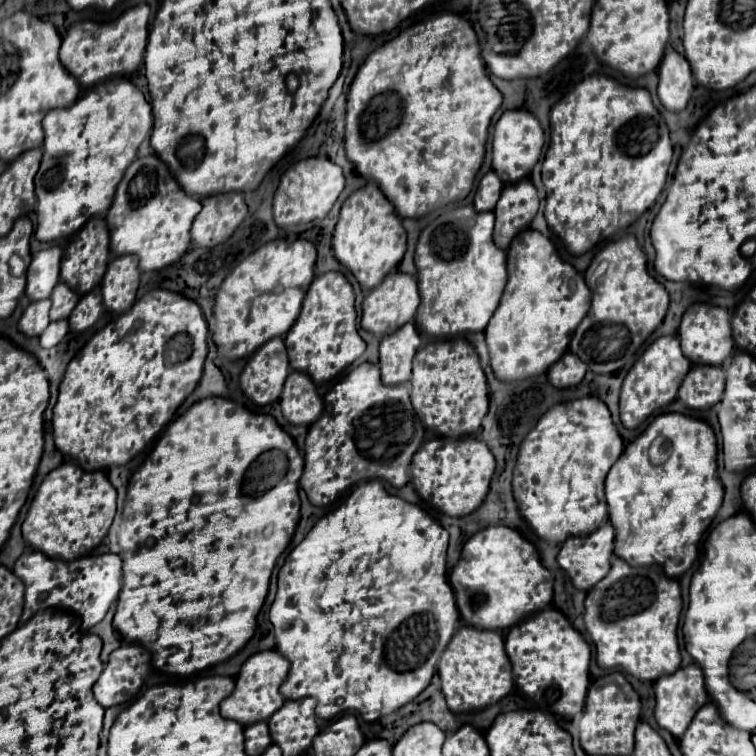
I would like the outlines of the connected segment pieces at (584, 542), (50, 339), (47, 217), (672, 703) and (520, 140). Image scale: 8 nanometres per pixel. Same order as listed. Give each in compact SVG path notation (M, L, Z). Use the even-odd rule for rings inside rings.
M605 522L591 536L571 536L563 542L557 562L569 574L575 588L589 590L607 576L613 556L613 538L613 526Z
M67 320L51 322L51 324L45 328L45 332L41 334L41 346L43 346L43 348L53 348L53 346L57 346L57 344L65 338L67 332L69 332Z
M111 78L95 84L69 108L53 108L43 118L45 142L43 160L35 176L35 196L37 196L37 230L35 238L39 242L51 242L57 238L71 236L83 228L83 224L95 216L109 210L115 196L115 188L123 178L127 166L135 160L137 148L153 126L151 104L127 78Z
M689 664L687 668L679 668L675 674L671 676L661 676L655 682L655 720L661 728L669 730L675 738L683 736L683 732L687 730L689 722L693 720L695 712L707 704L709 694L705 690L705 680L703 680L703 670L697 664Z
M505 110L493 132L493 170L505 182L513 184L527 178L537 164L545 144L543 128L539 120L527 110Z

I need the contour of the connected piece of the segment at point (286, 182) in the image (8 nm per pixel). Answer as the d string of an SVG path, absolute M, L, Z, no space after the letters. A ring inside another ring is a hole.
M307 158L291 166L279 182L279 188L273 198L273 218L279 228L295 228L299 224L321 222L329 210L333 208L335 200L339 198L345 186L345 176L337 164L329 158Z

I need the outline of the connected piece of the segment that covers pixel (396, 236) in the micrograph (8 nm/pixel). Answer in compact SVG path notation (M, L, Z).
M369 184L355 194L351 194L341 206L341 216L333 234L335 258L357 278L363 290L371 290L381 280L397 268L405 254L407 234L391 206L391 202L381 194L377 184Z

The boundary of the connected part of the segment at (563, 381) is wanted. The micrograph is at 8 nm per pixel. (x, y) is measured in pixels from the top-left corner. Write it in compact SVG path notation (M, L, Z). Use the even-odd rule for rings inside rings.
M565 352L551 368L549 368L549 380L555 388L571 388L577 386L587 372L587 364L579 360L575 354Z

